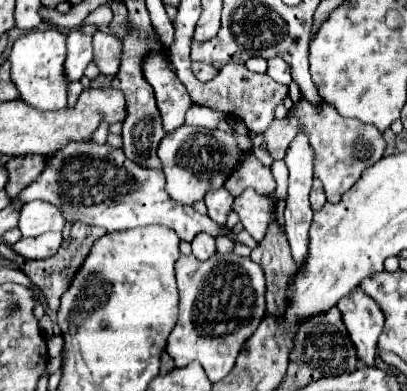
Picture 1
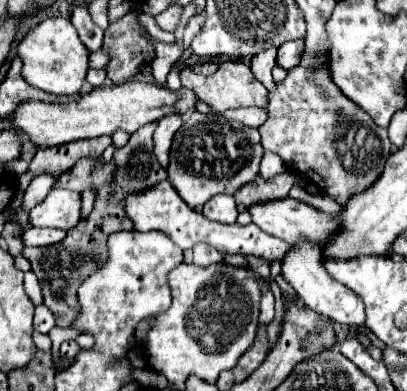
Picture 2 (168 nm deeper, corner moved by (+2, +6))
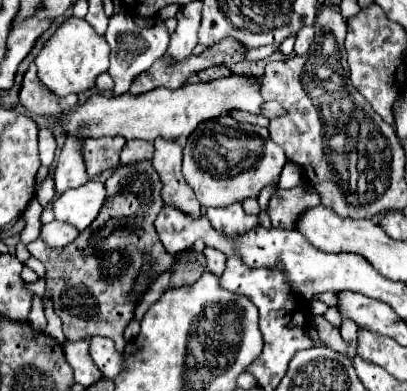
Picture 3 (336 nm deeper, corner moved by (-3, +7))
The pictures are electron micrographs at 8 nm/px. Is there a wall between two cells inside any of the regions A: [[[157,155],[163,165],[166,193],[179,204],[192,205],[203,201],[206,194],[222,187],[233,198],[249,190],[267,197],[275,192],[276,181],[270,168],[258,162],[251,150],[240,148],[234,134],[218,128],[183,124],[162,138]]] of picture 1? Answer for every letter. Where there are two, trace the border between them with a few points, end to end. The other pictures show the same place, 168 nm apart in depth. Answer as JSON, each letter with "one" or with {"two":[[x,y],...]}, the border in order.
{"A":{"two":[[251,153],[240,163],[224,182],[223,186]]}}

